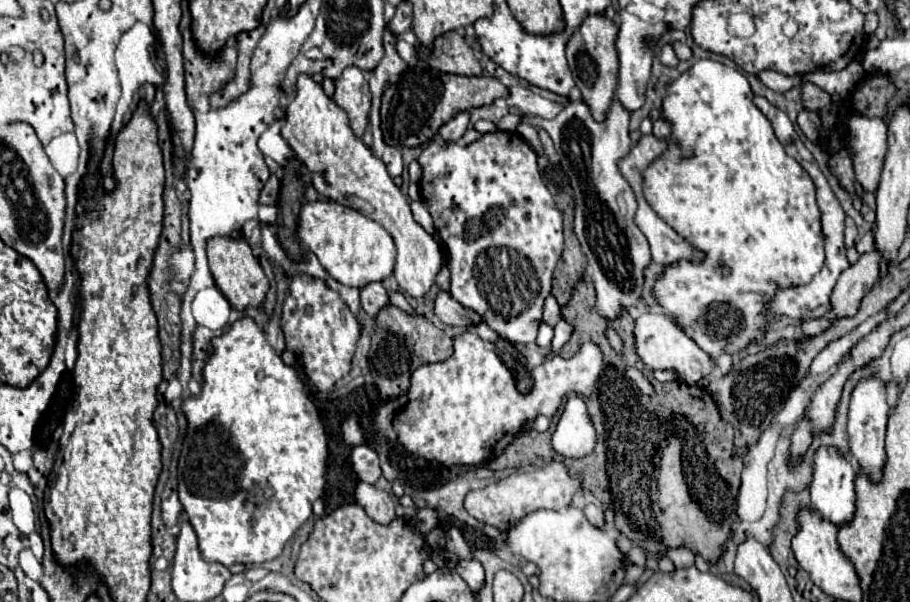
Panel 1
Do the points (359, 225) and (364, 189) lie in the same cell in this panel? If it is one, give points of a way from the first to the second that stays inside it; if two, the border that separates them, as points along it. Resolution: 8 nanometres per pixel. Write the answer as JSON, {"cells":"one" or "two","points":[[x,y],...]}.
{"cells":"two","points":[[323,198],[362,212],[367,218],[371,218],[377,224],[381,224],[389,232],[395,243]]}

